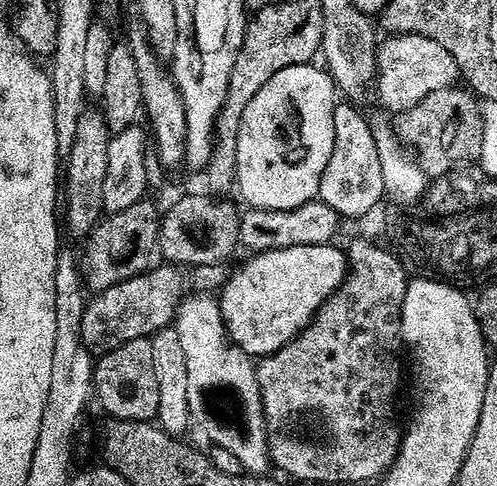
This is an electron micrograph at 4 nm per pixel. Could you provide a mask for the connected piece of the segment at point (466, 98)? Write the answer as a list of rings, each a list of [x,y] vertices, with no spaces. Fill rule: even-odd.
[[[461,86],[435,90],[435,94],[427,94],[423,102],[415,102],[415,106],[398,112],[392,117],[393,132],[397,139],[417,157],[422,170],[441,172],[448,168],[449,158],[451,158],[449,150],[453,150],[453,140],[457,140],[455,134],[461,132],[465,120],[477,120],[470,103],[473,96],[472,91]]]

